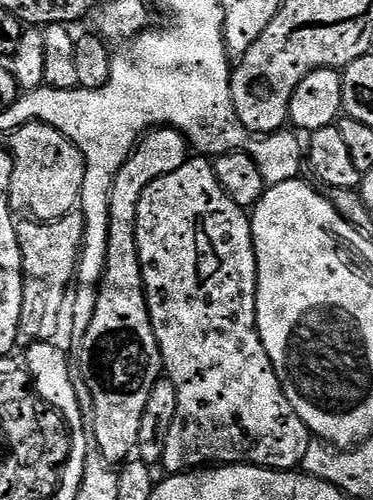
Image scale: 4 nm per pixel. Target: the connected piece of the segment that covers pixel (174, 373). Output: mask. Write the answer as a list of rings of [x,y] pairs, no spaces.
[[[187,158],[187,159],[186,159],[186,161],[185,161],[185,162],[184,162],[184,166],[180,166],[180,170],[172,170],[172,174],[164,174],[164,175],[163,175],[163,176],[158,176],[158,177],[157,177],[157,178],[155,178],[155,179],[154,179],[154,180],[153,180],[153,182],[151,182],[151,183],[150,183],[150,184],[149,184],[149,185],[148,185],[148,187],[147,187],[147,188],[146,188],[146,189],[145,189],[145,190],[144,190],[144,194],[140,194],[140,202],[139,202],[139,203],[138,203],[138,213],[137,213],[137,214],[136,214],[136,246],[137,246],[137,247],[138,247],[138,257],[139,257],[139,258],[140,258],[140,266],[141,266],[141,267],[142,267],[142,281],[143,281],[143,282],[144,282],[144,290],[145,290],[145,291],[146,291],[146,305],[147,305],[147,306],[148,306],[148,314],[149,314],[149,315],[150,315],[150,321],[151,321],[151,322],[152,322],[152,330],[153,330],[153,331],[154,331],[154,333],[155,333],[155,334],[156,334],[156,342],[157,342],[157,343],[158,343],[158,349],[159,349],[159,350],[160,350],[160,354],[161,354],[161,355],[162,355],[162,367],[163,367],[163,369],[164,369],[164,372],[165,372],[165,375],[166,375],[166,376],[167,376],[167,377],[168,377],[168,379],[169,379],[169,380],[170,380],[170,381],[171,381],[171,382],[172,382],[172,386],[176,386],[176,398],[177,398],[177,399],[178,399],[178,409],[177,409],[177,410],[176,410],[176,418],[175,418],[175,419],[174,419],[174,421],[173,421],[173,422],[172,422],[172,430],[168,430],[168,438],[167,438],[167,439],[166,439],[166,441],[165,441],[165,442],[164,442],[164,454],[163,454],[163,455],[162,455],[162,459],[161,459],[161,461],[160,461],[160,464],[161,464],[161,467],[163,467],[163,466],[164,466],[164,467],[166,467],[166,468],[167,468],[167,469],[166,469],[166,470],[165,470],[165,471],[166,471],[166,472],[167,472],[167,473],[170,473],[170,474],[177,474],[177,473],[179,473],[179,472],[184,472],[184,471],[187,471],[187,470],[197,470],[197,469],[200,469],[200,468],[205,468],[205,467],[207,467],[207,466],[221,466],[221,465],[224,465],[224,464],[251,464],[251,465],[252,465],[252,466],[260,466],[260,467],[261,467],[261,468],[277,468],[277,469],[279,469],[279,470],[294,470],[294,469],[297,469],[297,468],[298,468],[298,467],[299,467],[299,465],[301,465],[301,463],[302,463],[302,459],[303,459],[303,458],[304,458],[304,457],[305,457],[305,456],[306,456],[306,455],[307,455],[307,454],[308,454],[308,450],[309,450],[309,449],[310,449],[310,446],[311,446],[311,443],[312,443],[312,433],[310,433],[310,431],[309,431],[309,430],[308,430],[308,426],[304,426],[304,422],[303,422],[303,421],[302,421],[302,420],[301,420],[301,418],[300,418],[300,417],[299,417],[299,416],[298,416],[298,415],[297,415],[297,414],[296,414],[296,410],[295,410],[295,409],[294,409],[294,407],[293,407],[293,406],[292,406],[292,405],[290,405],[290,403],[289,403],[289,402],[288,402],[288,398],[287,398],[287,397],[286,397],[286,392],[285,392],[285,390],[284,390],[284,389],[283,389],[283,388],[282,388],[282,384],[281,384],[281,382],[280,382],[280,381],[278,381],[278,375],[277,375],[277,374],[276,374],[276,370],[275,370],[275,369],[274,369],[274,367],[273,367],[273,366],[272,366],[272,362],[271,362],[271,361],[270,361],[270,359],[269,359],[269,358],[268,358],[268,354],[267,354],[267,353],[266,353],[266,351],[265,351],[265,350],[264,350],[264,346],[263,346],[263,345],[262,345],[262,339],[261,339],[261,338],[260,338],[260,334],[259,334],[259,333],[258,333],[258,311],[257,311],[257,310],[256,310],[256,298],[257,298],[257,297],[258,297],[258,259],[257,259],[257,258],[256,258],[256,254],[255,254],[255,253],[254,253],[254,239],[253,239],[253,238],[252,238],[252,230],[251,230],[251,229],[250,229],[250,216],[249,216],[249,215],[248,215],[248,212],[247,212],[247,209],[245,209],[245,208],[241,208],[241,207],[240,207],[240,206],[236,206],[236,202],[232,202],[232,198],[228,198],[228,194],[224,194],[224,190],[223,190],[223,189],[222,189],[222,188],[221,188],[221,187],[220,187],[220,186],[219,186],[219,185],[218,185],[218,179],[217,179],[217,178],[216,178],[216,174],[215,174],[215,173],[214,173],[214,165],[213,165],[213,163],[211,163],[211,161],[210,161],[210,160],[209,160],[209,159],[206,159],[206,158]]]

